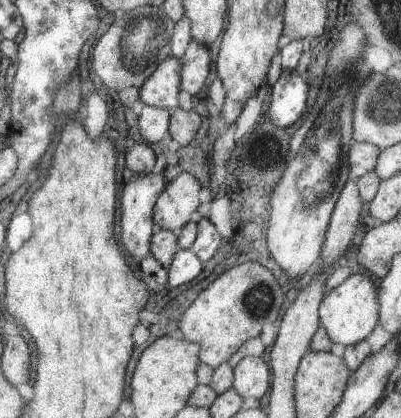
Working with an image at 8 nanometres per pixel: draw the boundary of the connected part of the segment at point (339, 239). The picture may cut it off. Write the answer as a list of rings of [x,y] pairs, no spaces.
[[[348,180],[344,186],[344,192],[340,194],[340,200],[336,202],[336,210],[332,214],[328,234],[324,238],[324,254],[320,254],[322,268],[328,268],[350,244],[350,238],[354,234],[358,216],[360,216],[360,204],[362,196],[358,196],[358,188],[354,180]]]

